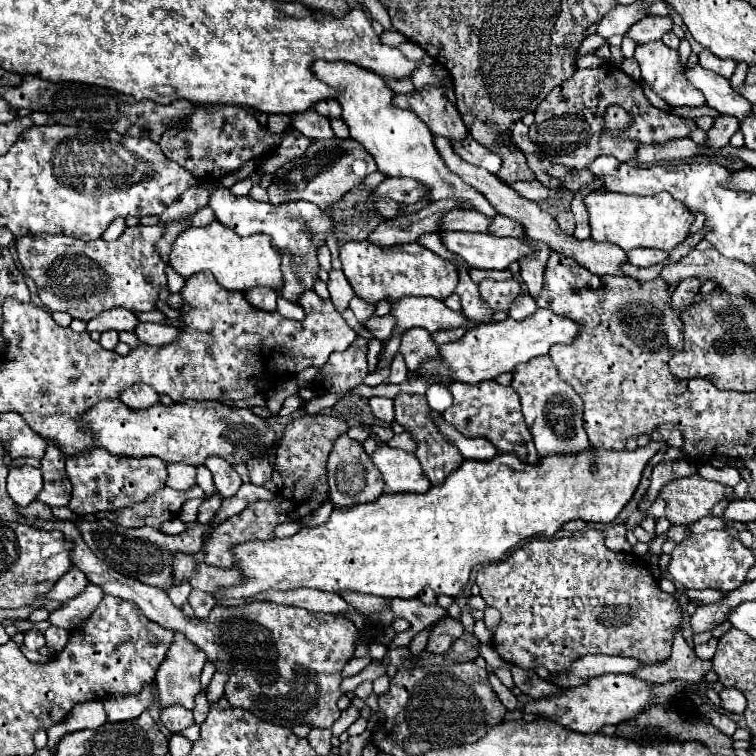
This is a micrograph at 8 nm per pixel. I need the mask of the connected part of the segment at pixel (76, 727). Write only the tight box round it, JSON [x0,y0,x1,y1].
[47,701,107,753]

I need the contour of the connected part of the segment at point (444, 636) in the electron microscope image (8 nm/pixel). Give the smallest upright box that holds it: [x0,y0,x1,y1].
[427,617,463,653]

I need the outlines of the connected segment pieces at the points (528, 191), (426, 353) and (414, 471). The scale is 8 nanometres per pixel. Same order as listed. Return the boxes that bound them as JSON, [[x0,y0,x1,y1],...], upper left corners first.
[[509,181,561,201],[399,328,439,371],[371,445,431,493]]

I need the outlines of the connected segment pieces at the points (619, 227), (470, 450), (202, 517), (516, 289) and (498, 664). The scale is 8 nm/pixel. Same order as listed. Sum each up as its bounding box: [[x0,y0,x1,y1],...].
[[585,191,695,251],[437,421,497,461],[197,495,221,523],[479,279,521,311],[479,644,509,669]]

